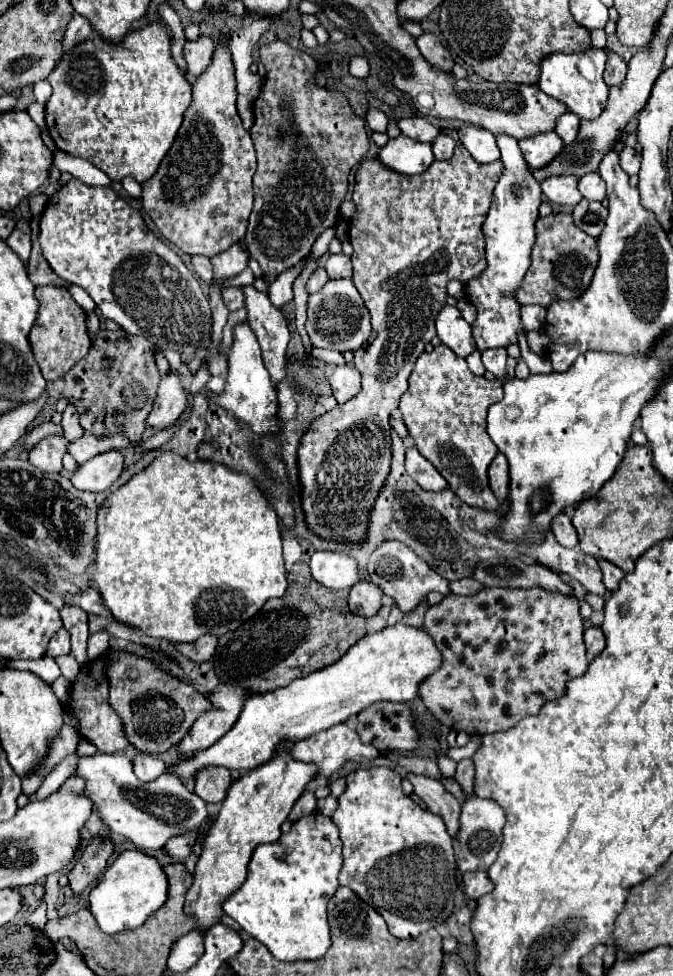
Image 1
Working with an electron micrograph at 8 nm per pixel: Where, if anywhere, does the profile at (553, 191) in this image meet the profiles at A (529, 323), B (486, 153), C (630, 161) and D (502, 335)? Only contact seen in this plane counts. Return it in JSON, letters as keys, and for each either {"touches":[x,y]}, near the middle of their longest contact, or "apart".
{"A":"apart","B":"apart","C":"apart","D":{"touches":[541,190]}}

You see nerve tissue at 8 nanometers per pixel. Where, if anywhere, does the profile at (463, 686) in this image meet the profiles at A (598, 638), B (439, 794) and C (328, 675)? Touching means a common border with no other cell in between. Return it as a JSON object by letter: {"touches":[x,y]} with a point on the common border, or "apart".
{"A":{"touches":[585,646]},"B":"apart","C":{"touches":[440,658]}}

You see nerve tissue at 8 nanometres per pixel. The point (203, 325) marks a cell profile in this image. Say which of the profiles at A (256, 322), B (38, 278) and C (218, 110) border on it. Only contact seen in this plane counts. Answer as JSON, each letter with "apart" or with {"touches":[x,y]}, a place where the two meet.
{"A":"apart","B":{"touches":[46,259]},"C":{"touches":[164,239]}}

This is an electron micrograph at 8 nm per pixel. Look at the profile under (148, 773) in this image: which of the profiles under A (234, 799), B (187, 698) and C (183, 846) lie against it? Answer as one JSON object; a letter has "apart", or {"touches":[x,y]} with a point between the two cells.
{"A":"apart","B":{"touches":[148,753]},"C":"apart"}

